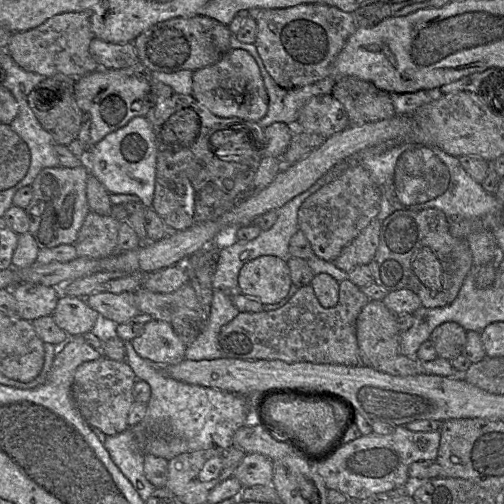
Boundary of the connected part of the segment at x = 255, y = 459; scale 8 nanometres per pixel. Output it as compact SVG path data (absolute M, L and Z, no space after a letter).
M246 453L235 469L233 477L243 488L271 485L273 478L273 461L258 453Z

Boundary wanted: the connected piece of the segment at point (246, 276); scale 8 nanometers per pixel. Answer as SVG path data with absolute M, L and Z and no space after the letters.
M271 255L247 262L238 275L238 291L262 305L280 302L291 285L287 261Z

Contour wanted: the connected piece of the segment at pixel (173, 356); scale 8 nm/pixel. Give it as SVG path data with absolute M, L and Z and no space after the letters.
M150 320L142 332L131 340L136 353L157 365L173 365L184 360L186 346L171 323Z

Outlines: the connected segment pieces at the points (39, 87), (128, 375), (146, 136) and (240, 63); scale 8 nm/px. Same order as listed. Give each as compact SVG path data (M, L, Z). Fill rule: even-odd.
M62 74L48 77L37 84L27 97L29 108L51 135L54 144L67 146L78 137L83 111L78 107L74 96L76 79Z
M102 356L78 366L72 384L72 396L91 428L97 428L105 436L113 436L128 428L127 418L134 402L133 386L136 381L137 378L126 361L115 361Z
M134 117L125 126L107 134L86 154L86 162L90 174L95 176L110 194L136 195L145 207L151 207L156 173L156 139L146 117Z
M230 49L216 63L193 71L192 96L218 117L238 117L257 122L268 110L268 94L259 67L250 53L244 49Z

